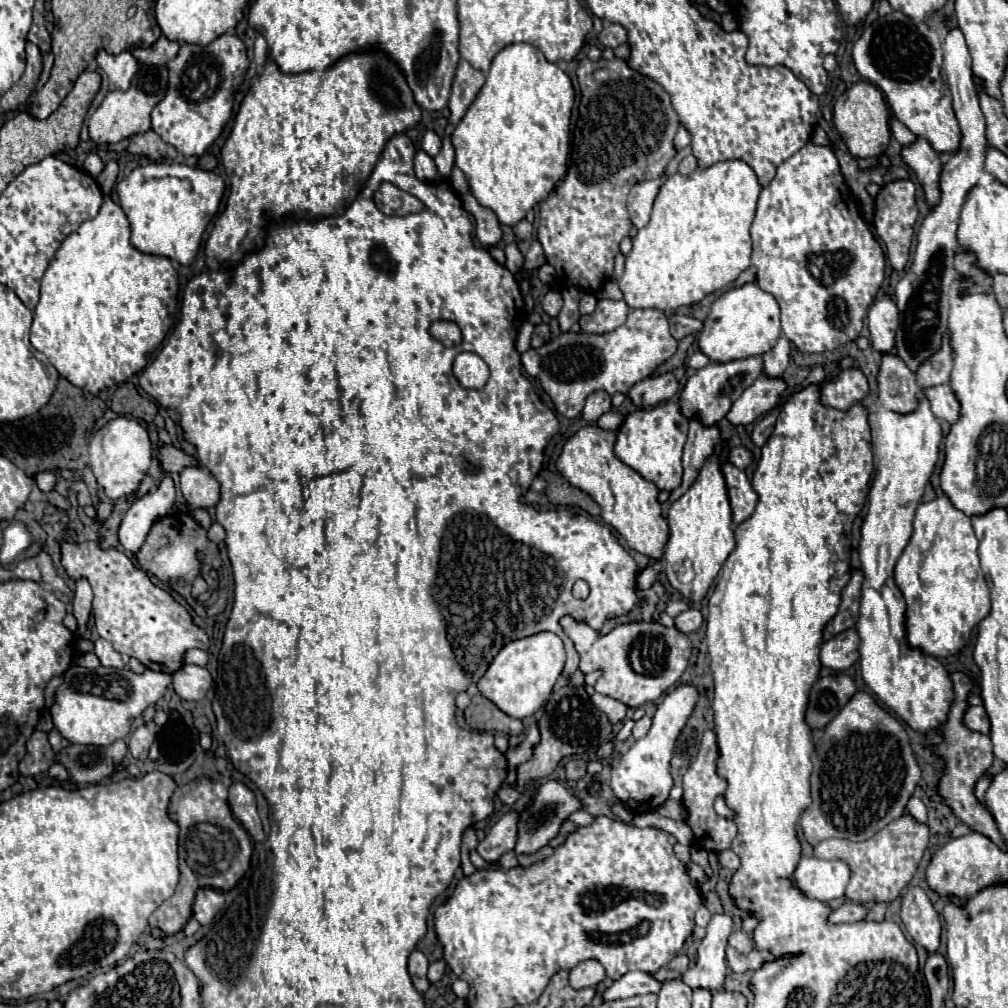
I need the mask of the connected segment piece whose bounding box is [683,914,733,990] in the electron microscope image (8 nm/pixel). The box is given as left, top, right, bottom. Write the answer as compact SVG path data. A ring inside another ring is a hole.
M713 914L709 924L707 924L707 934L699 944L699 958L697 964L687 970L683 974L683 982L689 984L691 988L709 988L709 990L719 990L723 986L725 980L725 972L727 972L727 956L725 956L725 948L727 948L727 938L733 932L733 920L727 914Z

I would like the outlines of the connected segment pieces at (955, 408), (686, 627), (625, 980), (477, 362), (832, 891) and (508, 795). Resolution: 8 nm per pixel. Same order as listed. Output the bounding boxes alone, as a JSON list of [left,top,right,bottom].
[[927,384,959,424],[675,608,703,634],[601,972,661,1000],[453,352,490,389],[791,856,849,900],[497,784,519,804]]

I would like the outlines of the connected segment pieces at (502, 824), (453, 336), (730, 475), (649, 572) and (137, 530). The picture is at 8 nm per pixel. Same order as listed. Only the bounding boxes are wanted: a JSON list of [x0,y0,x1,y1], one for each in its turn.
[[477,812,517,862],[431,322,461,346],[721,462,759,526],[637,562,661,590],[119,476,175,552]]

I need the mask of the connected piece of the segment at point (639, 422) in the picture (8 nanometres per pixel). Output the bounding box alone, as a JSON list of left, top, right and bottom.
[615,402,687,490]

